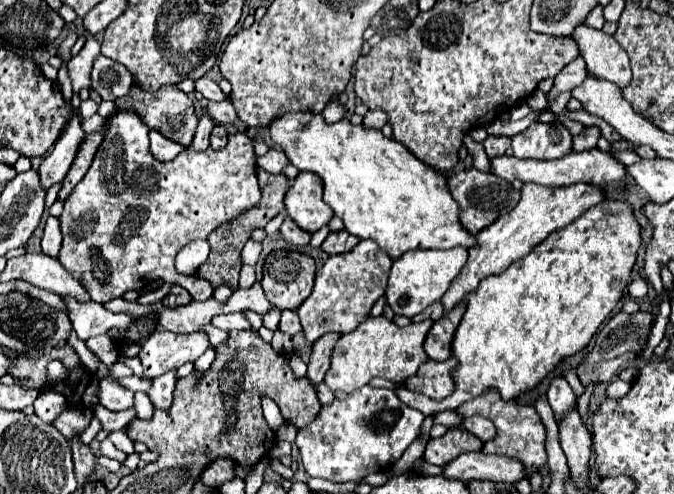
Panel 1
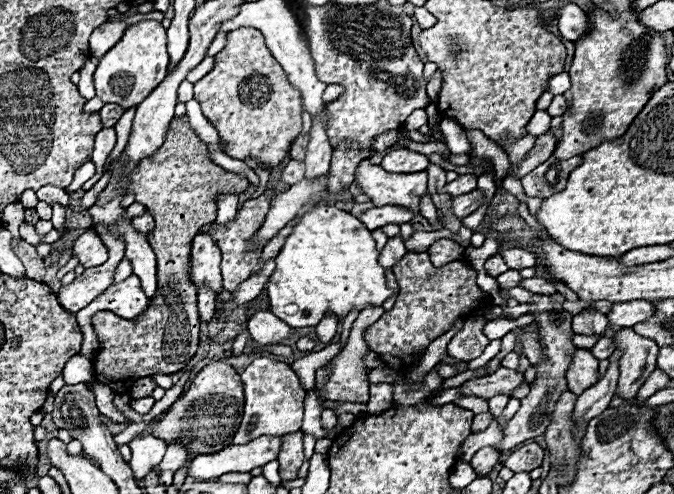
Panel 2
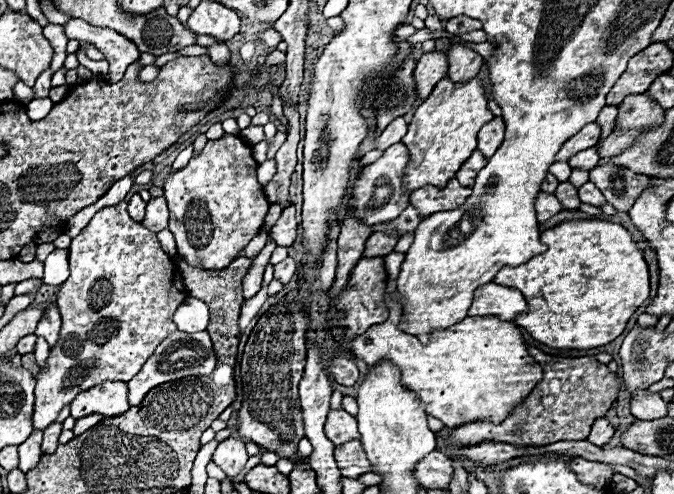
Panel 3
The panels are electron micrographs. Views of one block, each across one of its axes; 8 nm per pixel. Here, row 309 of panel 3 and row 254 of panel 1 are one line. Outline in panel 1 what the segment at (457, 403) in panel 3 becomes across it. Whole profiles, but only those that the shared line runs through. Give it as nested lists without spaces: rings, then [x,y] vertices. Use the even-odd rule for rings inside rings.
[[[308,110],[308,112],[290,112],[276,118],[270,124],[270,136],[272,142],[284,150],[288,160],[300,172],[314,172],[322,178],[324,202],[344,222],[344,228],[358,238],[374,240],[380,246],[380,250],[384,250],[392,260],[416,248],[452,248],[452,246],[472,248],[476,244],[476,238],[468,234],[458,222],[458,204],[450,196],[446,176],[438,170],[428,168],[404,144],[384,136],[380,130],[366,128],[362,124],[354,126],[350,124],[350,120],[328,124],[324,122],[322,114],[314,114]]]

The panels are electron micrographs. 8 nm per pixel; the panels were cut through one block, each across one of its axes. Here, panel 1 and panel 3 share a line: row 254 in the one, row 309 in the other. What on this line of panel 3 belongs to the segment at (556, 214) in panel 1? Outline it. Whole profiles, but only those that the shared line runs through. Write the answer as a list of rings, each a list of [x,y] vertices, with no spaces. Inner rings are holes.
[[[490,282],[474,292],[468,316],[496,316],[504,322],[512,322],[512,316],[516,316],[516,312],[524,312],[524,308],[526,300],[520,292]]]

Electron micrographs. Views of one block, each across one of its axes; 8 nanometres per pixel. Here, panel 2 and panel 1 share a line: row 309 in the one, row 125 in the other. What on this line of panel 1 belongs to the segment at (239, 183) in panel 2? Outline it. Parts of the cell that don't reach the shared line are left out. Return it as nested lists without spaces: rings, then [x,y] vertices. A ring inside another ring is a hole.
[[[172,84],[162,86],[162,90],[158,90],[156,94],[150,94],[150,96],[144,96],[144,92],[140,92],[140,90],[132,90],[126,98],[116,100],[118,110],[128,108],[128,104],[142,116],[142,120],[146,122],[148,128],[158,130],[162,136],[166,136],[182,146],[190,146],[190,142],[194,138],[194,130],[198,126],[198,116],[194,114],[192,100],[178,86],[172,86]]]

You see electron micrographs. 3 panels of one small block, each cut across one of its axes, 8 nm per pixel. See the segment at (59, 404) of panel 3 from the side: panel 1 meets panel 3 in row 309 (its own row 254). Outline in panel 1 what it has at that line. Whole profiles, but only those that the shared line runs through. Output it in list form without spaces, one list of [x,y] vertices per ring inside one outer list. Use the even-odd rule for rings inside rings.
[[[118,110],[110,118],[94,114],[92,118],[82,118],[81,122],[86,133],[102,134],[102,142],[90,170],[64,202],[64,212],[60,214],[64,242],[58,260],[74,278],[78,278],[86,286],[92,300],[102,304],[114,298],[122,298],[128,290],[142,292],[148,284],[156,280],[182,286],[196,301],[211,298],[214,292],[212,285],[198,275],[178,274],[174,268],[174,258],[188,242],[196,238],[208,238],[210,232],[214,232],[218,226],[234,220],[244,210],[250,210],[260,202],[262,192],[256,174],[258,166],[254,154],[254,140],[242,132],[234,132],[228,136],[228,144],[222,150],[208,148],[196,152],[192,150],[192,146],[188,146],[172,162],[158,162],[148,150],[150,128],[134,110]]]

